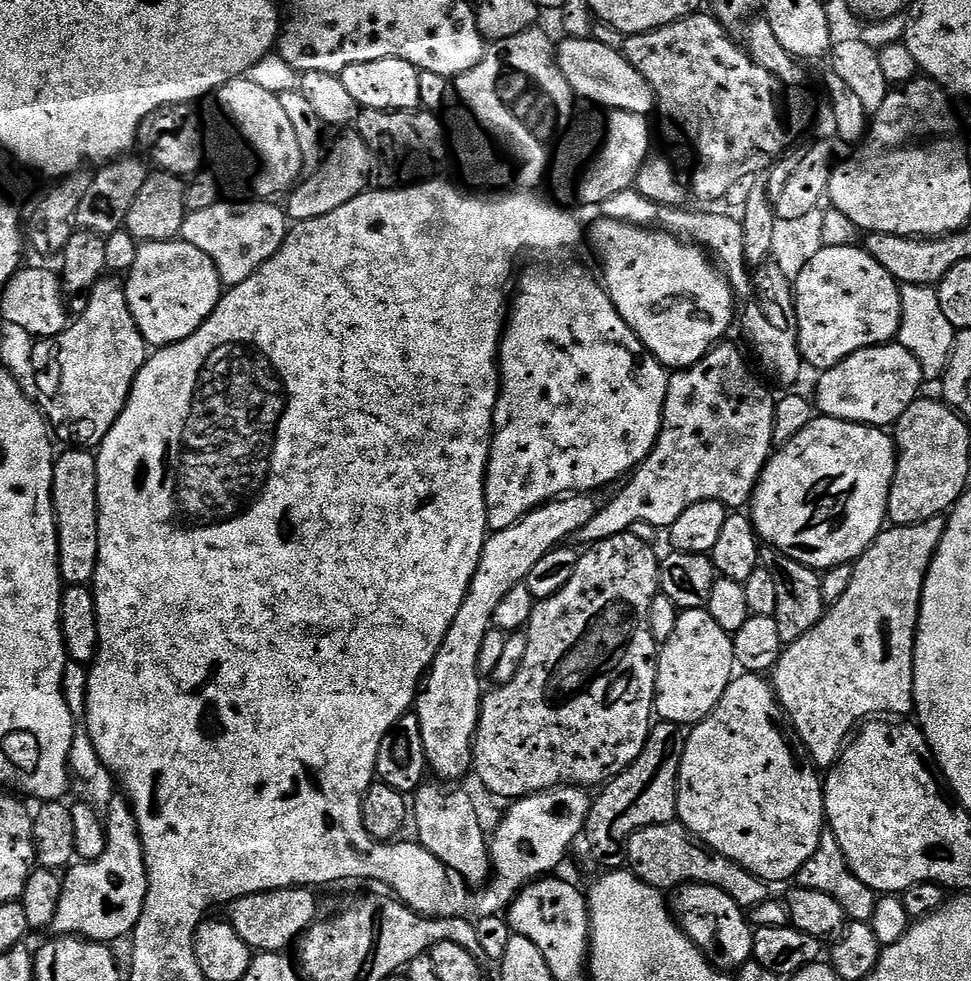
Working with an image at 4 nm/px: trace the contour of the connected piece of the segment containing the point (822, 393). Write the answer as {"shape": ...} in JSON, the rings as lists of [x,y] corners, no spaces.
{"shape":[[[898,342],[877,344],[874,348],[863,348],[850,354],[842,362],[832,368],[825,368],[819,373],[820,381],[816,384],[814,404],[825,416],[833,416],[839,420],[849,420],[855,424],[869,424],[871,428],[887,429],[902,418],[904,411],[921,395],[920,384],[925,383],[922,366],[910,350],[906,350]]]}

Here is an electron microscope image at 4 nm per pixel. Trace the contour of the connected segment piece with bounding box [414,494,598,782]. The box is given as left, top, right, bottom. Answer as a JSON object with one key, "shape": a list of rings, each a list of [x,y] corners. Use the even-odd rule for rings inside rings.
{"shape":[[[569,494],[550,500],[535,508],[533,512],[529,512],[527,516],[523,516],[514,526],[501,532],[492,532],[485,539],[482,558],[470,582],[470,590],[462,602],[462,610],[458,610],[458,618],[454,618],[436,659],[433,660],[431,669],[423,681],[422,691],[414,701],[414,715],[420,720],[422,746],[426,750],[431,775],[432,772],[436,775],[433,777],[444,782],[456,782],[459,781],[456,780],[459,776],[464,776],[467,772],[469,775],[473,767],[472,742],[476,738],[476,727],[480,725],[482,703],[482,691],[480,692],[482,677],[478,670],[478,654],[482,650],[482,638],[486,638],[488,629],[493,627],[492,619],[494,610],[498,610],[498,602],[502,602],[502,598],[506,598],[506,594],[510,594],[514,586],[525,583],[530,570],[534,570],[534,566],[538,566],[538,562],[546,558],[546,554],[561,547],[567,541],[564,540],[567,536],[575,537],[582,530],[582,526],[586,526],[586,522],[594,518],[594,514],[598,511],[598,503],[596,504],[594,497],[595,495],[592,494]]]}

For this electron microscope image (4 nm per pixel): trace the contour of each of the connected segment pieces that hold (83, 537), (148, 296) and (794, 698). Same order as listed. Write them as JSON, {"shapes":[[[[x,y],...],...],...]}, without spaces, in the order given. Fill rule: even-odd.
{"shapes":[[[[64,450],[55,457],[52,466],[52,505],[56,511],[56,533],[60,547],[60,579],[68,586],[84,586],[96,573],[98,562],[98,478],[96,457],[88,450]]],[[[179,238],[149,240],[140,244],[138,258],[134,258],[134,266],[126,274],[124,293],[130,306],[130,314],[134,314],[134,322],[142,338],[153,349],[159,350],[190,338],[190,334],[197,332],[207,322],[208,315],[216,309],[216,303],[220,301],[222,285],[214,262],[210,262],[210,258],[206,258],[206,254],[198,250],[198,246],[190,246]]],[[[937,518],[921,524],[892,526],[881,532],[864,555],[855,561],[850,584],[836,604],[831,605],[824,617],[809,632],[802,634],[802,638],[781,651],[780,661],[770,673],[770,683],[784,715],[792,721],[792,727],[808,749],[817,769],[828,770],[835,765],[861,722],[869,718],[904,718],[907,712],[913,711],[912,687],[920,599],[928,568],[942,542],[944,526],[945,521]]]]}

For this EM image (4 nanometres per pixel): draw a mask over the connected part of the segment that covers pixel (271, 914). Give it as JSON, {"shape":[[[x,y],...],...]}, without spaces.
{"shape":[[[311,887],[279,888],[273,892],[259,892],[232,901],[227,909],[226,919],[233,930],[257,953],[283,953],[288,943],[299,941],[300,937],[316,923],[316,896]]]}

